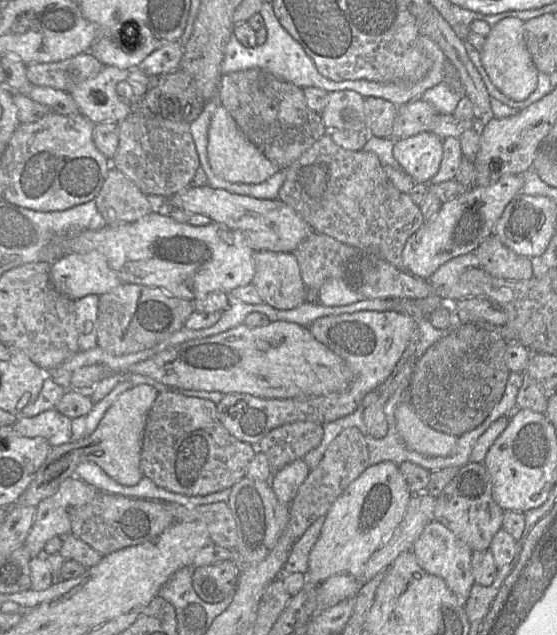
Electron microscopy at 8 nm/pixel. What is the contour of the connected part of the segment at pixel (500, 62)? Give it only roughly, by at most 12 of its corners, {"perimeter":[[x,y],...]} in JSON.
{"perimeter":[[524,22],[491,27],[481,52],[492,83],[514,101],[537,88]]}

